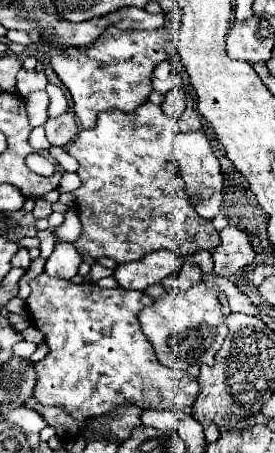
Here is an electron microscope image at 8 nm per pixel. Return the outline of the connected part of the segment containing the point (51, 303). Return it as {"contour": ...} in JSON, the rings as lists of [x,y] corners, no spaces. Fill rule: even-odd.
{"contour":[[[46,273],[30,281],[30,287],[32,293],[26,299],[30,319],[44,333],[44,341],[50,349],[42,361],[34,363],[38,379],[34,397],[40,405],[58,405],[80,421],[106,415],[122,405],[138,405],[140,409],[182,409],[194,405],[200,393],[198,377],[160,365],[150,341],[140,329],[136,315],[146,305],[152,305],[152,297],[142,291],[126,291],[122,287],[102,289],[90,281],[76,285],[72,281],[48,277]]]}

